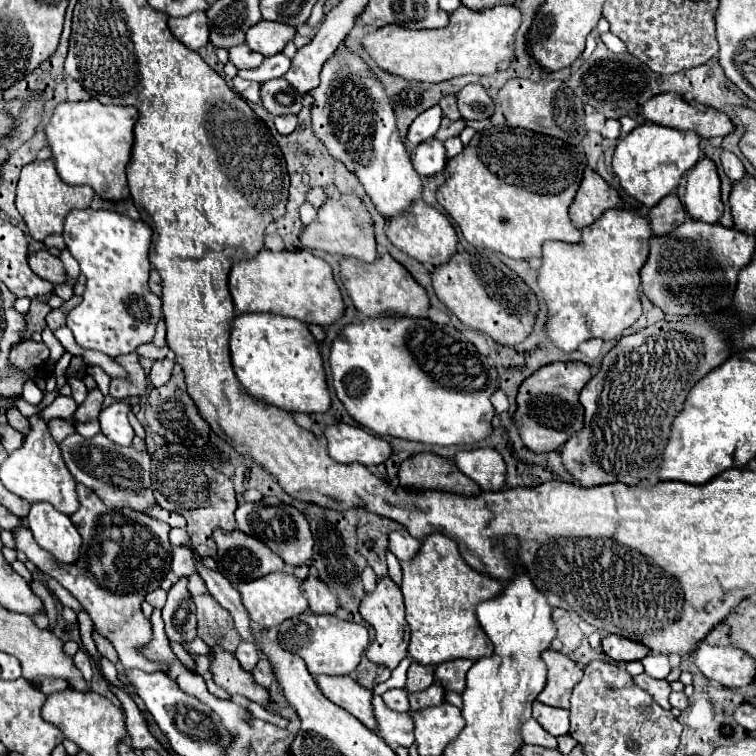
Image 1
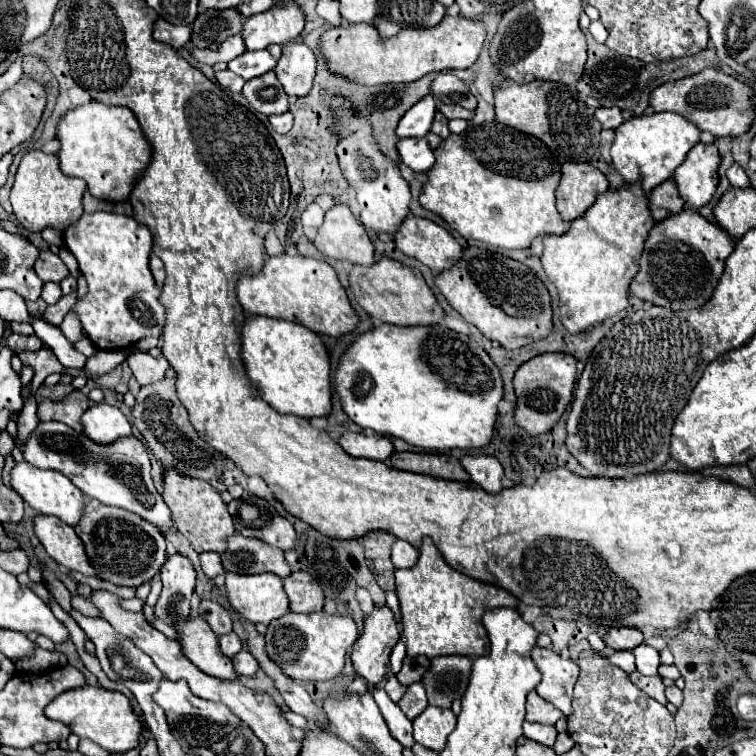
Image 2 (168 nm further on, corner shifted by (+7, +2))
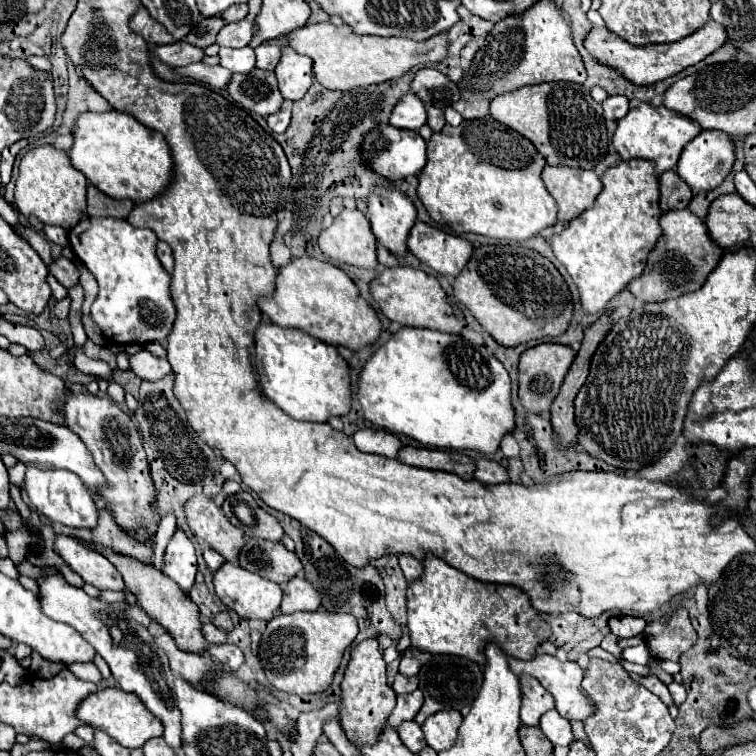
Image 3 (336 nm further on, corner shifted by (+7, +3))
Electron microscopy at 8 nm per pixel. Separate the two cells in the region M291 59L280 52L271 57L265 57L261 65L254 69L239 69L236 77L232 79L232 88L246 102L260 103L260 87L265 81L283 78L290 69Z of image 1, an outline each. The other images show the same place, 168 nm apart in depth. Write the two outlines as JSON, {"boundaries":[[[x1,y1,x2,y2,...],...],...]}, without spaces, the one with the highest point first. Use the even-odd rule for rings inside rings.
{"boundaries":[[[280,52,271,57,265,57,261,65,254,69,239,69,236,75,249,81,257,81,264,83,271,79,283,78,283,75,290,69,291,59,286,57,286,54]],[[236,75,232,79,232,88,240,97,243,97,246,102,260,103,260,87,261,84,257,81,249,81,242,79,242,77]]]}

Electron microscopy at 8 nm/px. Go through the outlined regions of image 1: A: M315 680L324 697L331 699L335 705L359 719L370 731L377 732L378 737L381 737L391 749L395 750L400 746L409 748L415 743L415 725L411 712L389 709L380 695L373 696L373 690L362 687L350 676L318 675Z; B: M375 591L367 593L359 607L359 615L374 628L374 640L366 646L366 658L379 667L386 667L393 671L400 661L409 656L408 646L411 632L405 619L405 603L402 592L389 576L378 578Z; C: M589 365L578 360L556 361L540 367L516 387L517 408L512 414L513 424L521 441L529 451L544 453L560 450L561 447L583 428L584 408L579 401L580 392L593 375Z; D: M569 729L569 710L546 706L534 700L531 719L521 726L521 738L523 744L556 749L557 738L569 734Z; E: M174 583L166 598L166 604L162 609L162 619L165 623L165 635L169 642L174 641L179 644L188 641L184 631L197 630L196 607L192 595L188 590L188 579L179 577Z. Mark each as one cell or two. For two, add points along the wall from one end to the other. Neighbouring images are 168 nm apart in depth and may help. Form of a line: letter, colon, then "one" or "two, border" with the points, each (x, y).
A: two, border (373, 696), (371, 707), (372, 715), (376, 720), (377, 731)
B: one
C: one
D: two, border (531, 718), (535, 718), (556, 738)
E: one

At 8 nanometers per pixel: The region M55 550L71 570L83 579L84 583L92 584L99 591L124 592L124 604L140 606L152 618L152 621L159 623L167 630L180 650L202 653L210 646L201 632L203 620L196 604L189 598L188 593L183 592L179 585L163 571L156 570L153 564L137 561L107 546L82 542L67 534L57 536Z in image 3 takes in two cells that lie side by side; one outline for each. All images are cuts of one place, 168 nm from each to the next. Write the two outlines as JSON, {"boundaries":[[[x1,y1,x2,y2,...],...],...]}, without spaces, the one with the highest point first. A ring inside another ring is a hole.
{"boundaries":[[[59,534,55,539,55,550,84,583,92,584,99,591,124,592,124,604,137,604,137,597,126,588,123,576,114,564,106,560,105,556,85,546,78,538]],[[83,541,82,543,114,564,117,571,123,576,126,588,137,597,137,605,152,618,152,621,159,623,167,630,180,650,202,653,210,646,201,632,203,620,199,615,198,607,189,598,188,593,183,592,179,585,163,571,159,572,153,564,137,561,135,558,120,554,107,546,93,544,93,542]]]}

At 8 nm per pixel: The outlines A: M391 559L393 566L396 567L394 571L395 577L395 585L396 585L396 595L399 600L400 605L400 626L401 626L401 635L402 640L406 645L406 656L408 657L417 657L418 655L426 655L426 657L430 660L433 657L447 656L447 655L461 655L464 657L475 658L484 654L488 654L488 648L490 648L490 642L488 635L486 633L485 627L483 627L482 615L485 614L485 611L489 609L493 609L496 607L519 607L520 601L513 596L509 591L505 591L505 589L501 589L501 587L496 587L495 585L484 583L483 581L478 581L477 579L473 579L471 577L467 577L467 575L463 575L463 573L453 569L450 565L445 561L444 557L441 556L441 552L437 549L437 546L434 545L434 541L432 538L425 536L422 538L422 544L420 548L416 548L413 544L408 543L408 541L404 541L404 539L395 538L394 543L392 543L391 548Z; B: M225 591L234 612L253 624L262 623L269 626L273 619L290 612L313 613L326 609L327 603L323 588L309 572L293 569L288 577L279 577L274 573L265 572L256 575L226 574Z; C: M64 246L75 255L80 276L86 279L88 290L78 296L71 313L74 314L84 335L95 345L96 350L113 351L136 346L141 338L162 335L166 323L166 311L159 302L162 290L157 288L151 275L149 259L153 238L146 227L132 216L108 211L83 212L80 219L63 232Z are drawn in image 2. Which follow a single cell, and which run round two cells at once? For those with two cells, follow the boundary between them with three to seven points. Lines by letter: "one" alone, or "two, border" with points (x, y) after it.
A: two, border (418, 548), (418, 557), (411, 566), (396, 569)
B: two, border (283, 578), (282, 584), (288, 597), (290, 611)
C: one

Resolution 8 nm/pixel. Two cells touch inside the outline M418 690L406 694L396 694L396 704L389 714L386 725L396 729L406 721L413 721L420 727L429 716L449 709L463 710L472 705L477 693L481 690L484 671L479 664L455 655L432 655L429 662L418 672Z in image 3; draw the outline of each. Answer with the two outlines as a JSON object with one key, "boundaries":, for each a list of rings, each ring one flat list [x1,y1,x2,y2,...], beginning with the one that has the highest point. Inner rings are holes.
{"boundaries":[[[432,655,429,662,420,668,418,679,418,689,423,693,424,703,412,721,421,727,425,719,437,712,449,709,460,711,465,706,472,705,477,693,481,690,484,671,479,664,461,656]],[[419,689,406,694,396,694,396,704,387,718,386,725,396,729,403,722,412,721,423,703,423,693]]]}

